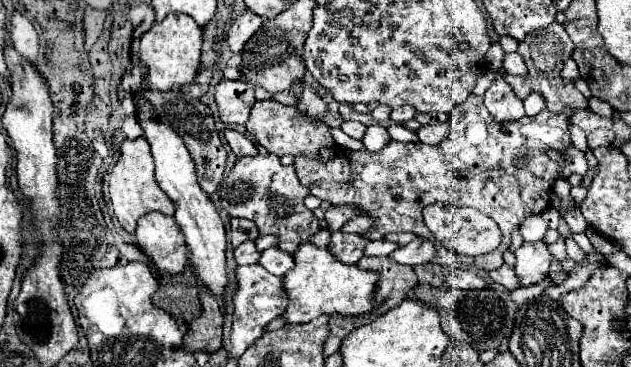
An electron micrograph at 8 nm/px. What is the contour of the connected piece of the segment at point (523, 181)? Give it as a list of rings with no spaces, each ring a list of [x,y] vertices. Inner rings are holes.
[[[469,95],[467,101],[459,107],[455,107],[455,111],[451,113],[451,131],[449,135],[439,143],[439,145],[425,145],[425,143],[410,142],[403,143],[391,141],[381,153],[371,153],[371,151],[347,151],[341,147],[335,147],[333,137],[329,133],[329,127],[323,121],[313,121],[307,115],[299,113],[299,109],[295,107],[287,107],[281,105],[273,99],[267,101],[257,101],[251,107],[251,115],[245,123],[247,133],[251,133],[259,145],[263,145],[269,153],[275,155],[293,155],[295,157],[295,171],[297,177],[301,181],[301,185],[305,185],[309,189],[311,195],[329,201],[331,205],[353,205],[359,209],[359,215],[367,215],[373,219],[373,227],[365,233],[361,233],[363,237],[369,239],[383,239],[387,233],[399,233],[399,231],[409,231],[415,233],[419,237],[429,239],[435,249],[437,255],[433,257],[431,263],[437,265],[445,265],[445,267],[453,267],[453,269],[475,269],[475,271],[491,271],[497,269],[501,265],[501,253],[509,247],[511,243],[511,231],[515,225],[519,225],[525,217],[531,215],[539,215],[543,211],[547,211],[551,207],[551,189],[553,189],[553,181],[557,175],[567,177],[569,175],[569,165],[559,165],[555,161],[551,161],[547,157],[547,151],[553,147],[555,151],[561,151],[565,155],[563,163],[571,163],[571,173],[579,173],[585,175],[589,165],[585,155],[573,147],[571,139],[569,139],[569,119],[563,117],[563,113],[551,113],[551,111],[541,111],[539,115],[531,117],[523,117],[515,123],[505,123],[501,125],[499,121],[495,121],[491,117],[491,113],[485,109],[483,99],[477,95]],[[319,149],[331,149],[333,157],[327,161],[319,159]],[[431,203],[453,203],[459,207],[473,207],[485,215],[489,215],[501,229],[501,245],[493,251],[487,253],[483,257],[459,257],[457,253],[451,253],[449,249],[443,249],[443,245],[439,245],[429,229],[425,229],[423,225],[423,215],[421,211],[431,205]]]

